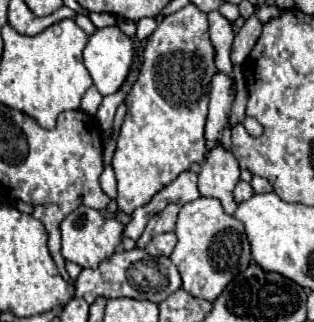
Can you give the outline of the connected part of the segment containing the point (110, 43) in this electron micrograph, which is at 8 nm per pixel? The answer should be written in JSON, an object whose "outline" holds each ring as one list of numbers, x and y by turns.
{"outline":[[117,26,101,28,89,38,83,62,101,96,115,94,129,74,133,44]]}

